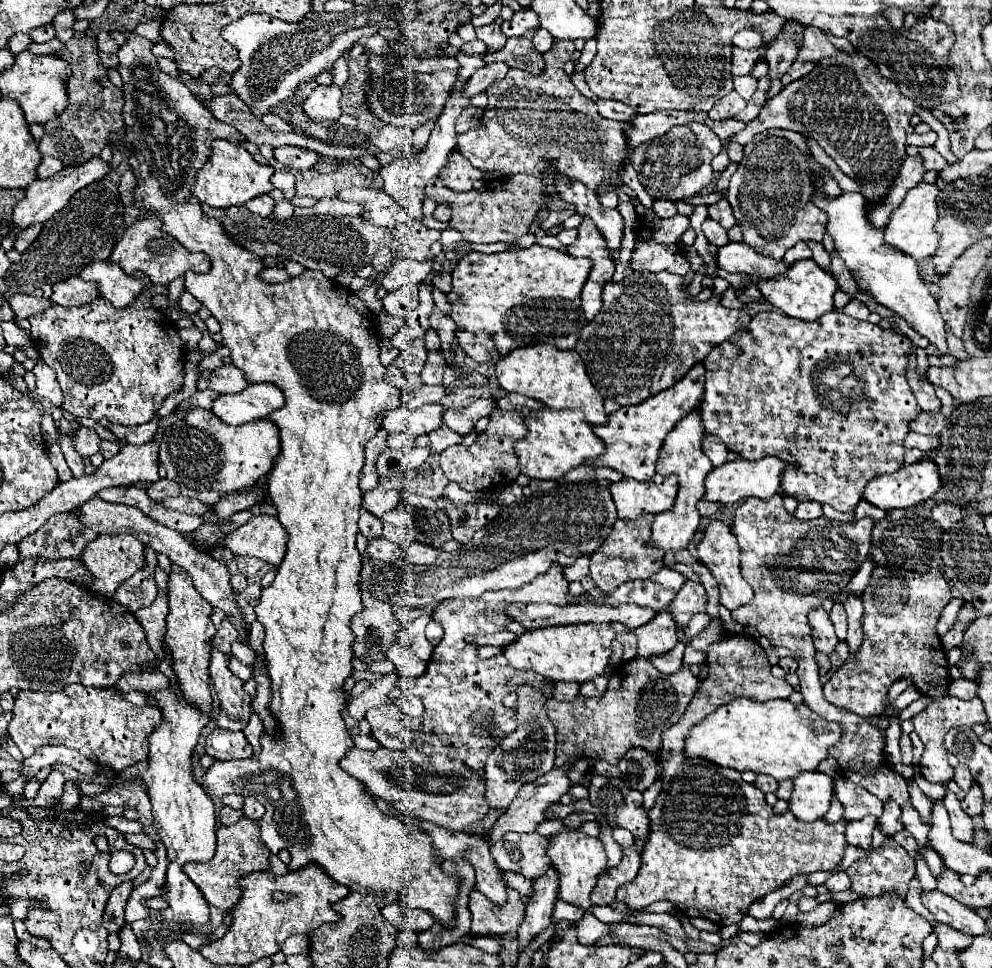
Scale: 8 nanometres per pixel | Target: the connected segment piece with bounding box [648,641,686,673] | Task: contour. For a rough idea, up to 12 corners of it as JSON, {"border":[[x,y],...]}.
{"border":[[680,641],[664,655],[648,659],[660,673],[676,673],[682,667],[686,645]]}

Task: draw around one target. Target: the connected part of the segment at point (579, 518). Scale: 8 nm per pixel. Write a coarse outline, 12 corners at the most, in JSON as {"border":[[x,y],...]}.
{"border":[[610,483],[506,507],[432,567],[362,561],[394,611],[518,589],[612,531]]}

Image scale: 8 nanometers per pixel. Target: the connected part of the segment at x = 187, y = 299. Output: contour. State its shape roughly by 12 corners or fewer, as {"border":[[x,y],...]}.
{"border":[[182,293],[178,305],[186,313],[196,313],[202,307],[192,293]]}

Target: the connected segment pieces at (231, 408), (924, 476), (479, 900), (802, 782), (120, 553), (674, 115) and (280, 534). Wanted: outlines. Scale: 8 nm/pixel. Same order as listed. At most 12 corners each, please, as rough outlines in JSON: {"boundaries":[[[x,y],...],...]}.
{"boundaries":[[[274,383],[220,395],[212,411],[228,425],[284,407]],[[924,457],[870,479],[864,499],[880,509],[918,505],[940,489]],[[508,887],[508,903],[492,907],[472,891],[470,933],[502,935],[524,917],[520,893]],[[812,771],[794,779],[790,811],[802,821],[826,815],[832,779]],[[98,535],[82,553],[92,589],[112,597],[144,565],[133,535]],[[660,109],[628,123],[628,149],[708,113]],[[262,513],[226,535],[234,555],[278,567],[288,533]]]}

